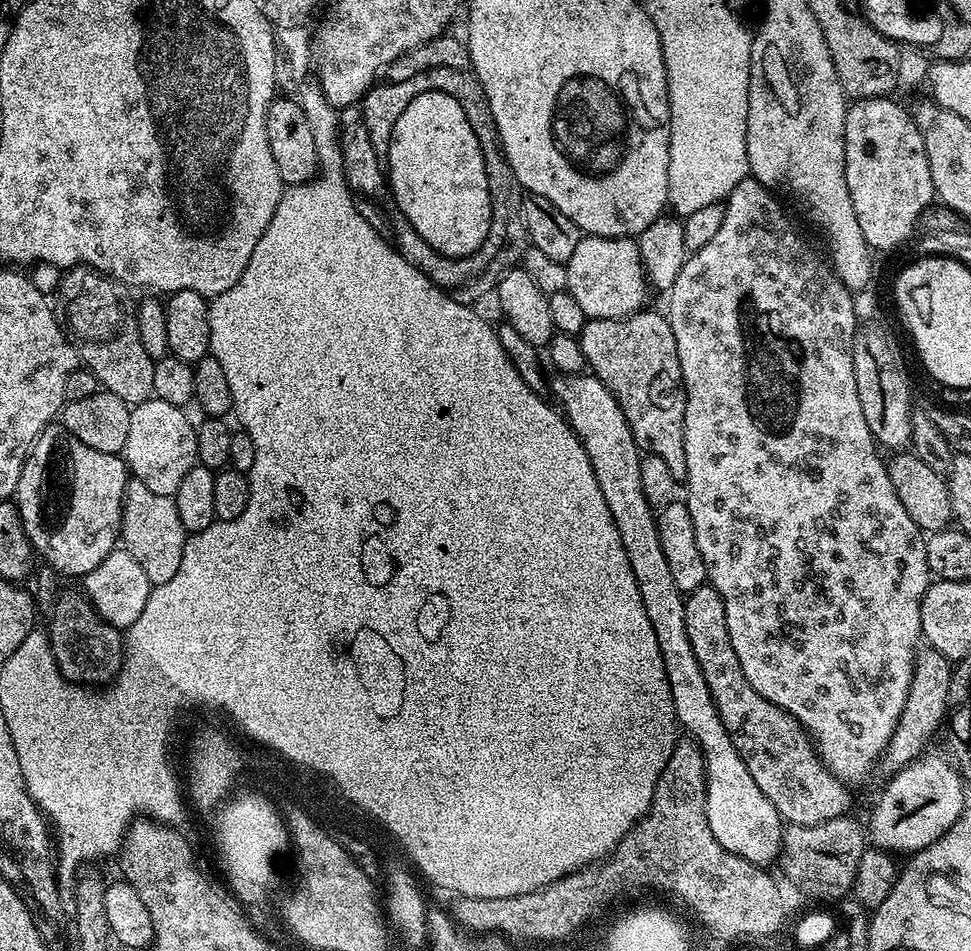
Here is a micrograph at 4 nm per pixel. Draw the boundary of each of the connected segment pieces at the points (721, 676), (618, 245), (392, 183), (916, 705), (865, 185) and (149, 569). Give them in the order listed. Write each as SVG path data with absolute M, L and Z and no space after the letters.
M706 582L702 586L698 586L698 590L687 593L684 596L684 613L686 614L686 636L690 638L690 646L694 649L694 658L698 658L698 666L702 666L702 678L706 678L706 686L710 688L710 694L714 698L714 706L722 718L722 726L726 728L726 734L730 734L730 742L734 742L742 762L746 762L746 770L750 770L750 778L754 778L754 782L758 782L758 790L762 790L762 794L766 794L766 798L770 798L774 810L778 810L781 821L788 824L797 824L798 826L818 826L830 818L845 815L851 809L848 807L852 804L852 796L848 793L851 792L849 785L843 784L832 771L824 767L824 763L821 762L820 755L816 753L813 742L807 732L804 731L804 727L789 712L783 712L778 706L774 706L774 702L762 698L762 694L758 694L758 690L754 690L754 686L750 686L750 682L746 682L746 678L742 674L742 666L738 662L738 654L734 654L734 646L730 646L730 634L726 630L724 599L720 597L718 590L714 590L712 585Z
M585 235L578 242L574 254L568 259L568 290L578 298L584 313L593 320L619 320L622 316L632 316L645 307L644 299L650 293L650 285L644 275L644 265L640 263L640 246L635 239L627 236Z
M428 92L420 94L418 98L414 98L409 102L409 106L403 111L402 116L395 122L393 128L393 136L389 140L389 150L386 155L386 184L392 188L392 200L396 203L396 208L401 213L403 219L408 220L410 226L429 244L434 250L440 252L444 256L459 257L472 255L485 241L487 231L490 230L492 222L491 214L491 196L487 186L486 166L484 165L482 150L478 138L474 138L474 129L470 126L470 121L466 119L466 110L462 110L462 106L458 106L458 102L454 102L454 98L450 98L450 94L445 92Z
M931 646L921 647L917 651L916 663L912 665L910 690L906 694L906 706L902 706L898 726L882 757L882 764L888 767L889 773L897 772L904 765L913 763L929 747L928 739L935 734L936 727L945 723L952 669L950 661Z
M875 96L873 100L857 100L849 107L844 149L846 186L850 186L850 202L854 202L862 238L877 253L892 252L911 238L920 215L936 195L922 134L907 107L895 104L892 98Z
M129 479L124 491L120 540L122 547L138 561L138 566L142 566L142 571L146 573L146 578L150 578L153 586L170 582L170 578L178 574L178 566L182 566L185 539L186 533L182 518L178 518L175 499L154 494L154 490L148 489L141 480Z

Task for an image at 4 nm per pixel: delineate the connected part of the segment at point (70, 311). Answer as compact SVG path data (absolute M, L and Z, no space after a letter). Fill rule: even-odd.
M77 266L61 275L58 297L64 303L63 323L83 367L96 375L103 391L113 392L122 402L135 406L153 399L154 361L146 354L146 346L142 346L136 317L138 304L128 292L129 285L122 281Z

